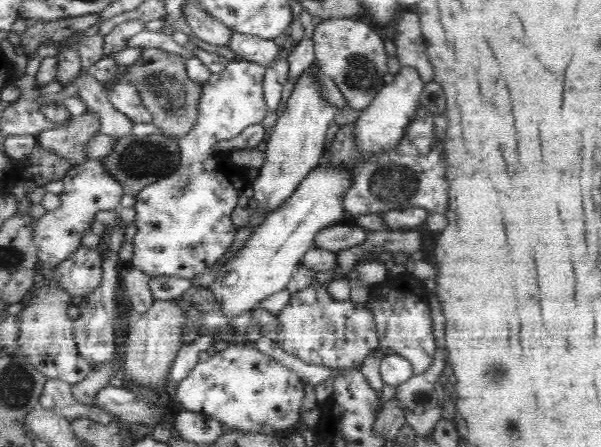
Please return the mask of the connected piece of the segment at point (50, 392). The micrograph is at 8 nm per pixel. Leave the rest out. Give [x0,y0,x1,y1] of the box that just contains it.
[37,378,112,424]

